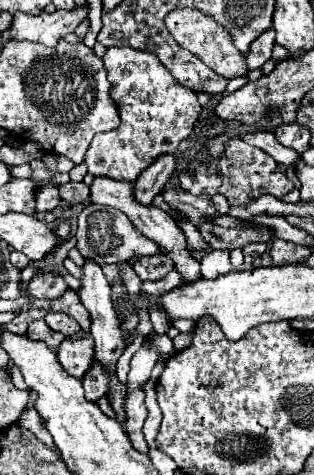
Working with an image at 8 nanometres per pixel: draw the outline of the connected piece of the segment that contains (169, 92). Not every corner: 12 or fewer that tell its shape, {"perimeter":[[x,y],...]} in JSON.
{"perimeter":[[150,52],[102,60],[122,122],[92,138],[94,176],[134,182],[202,106]]}

